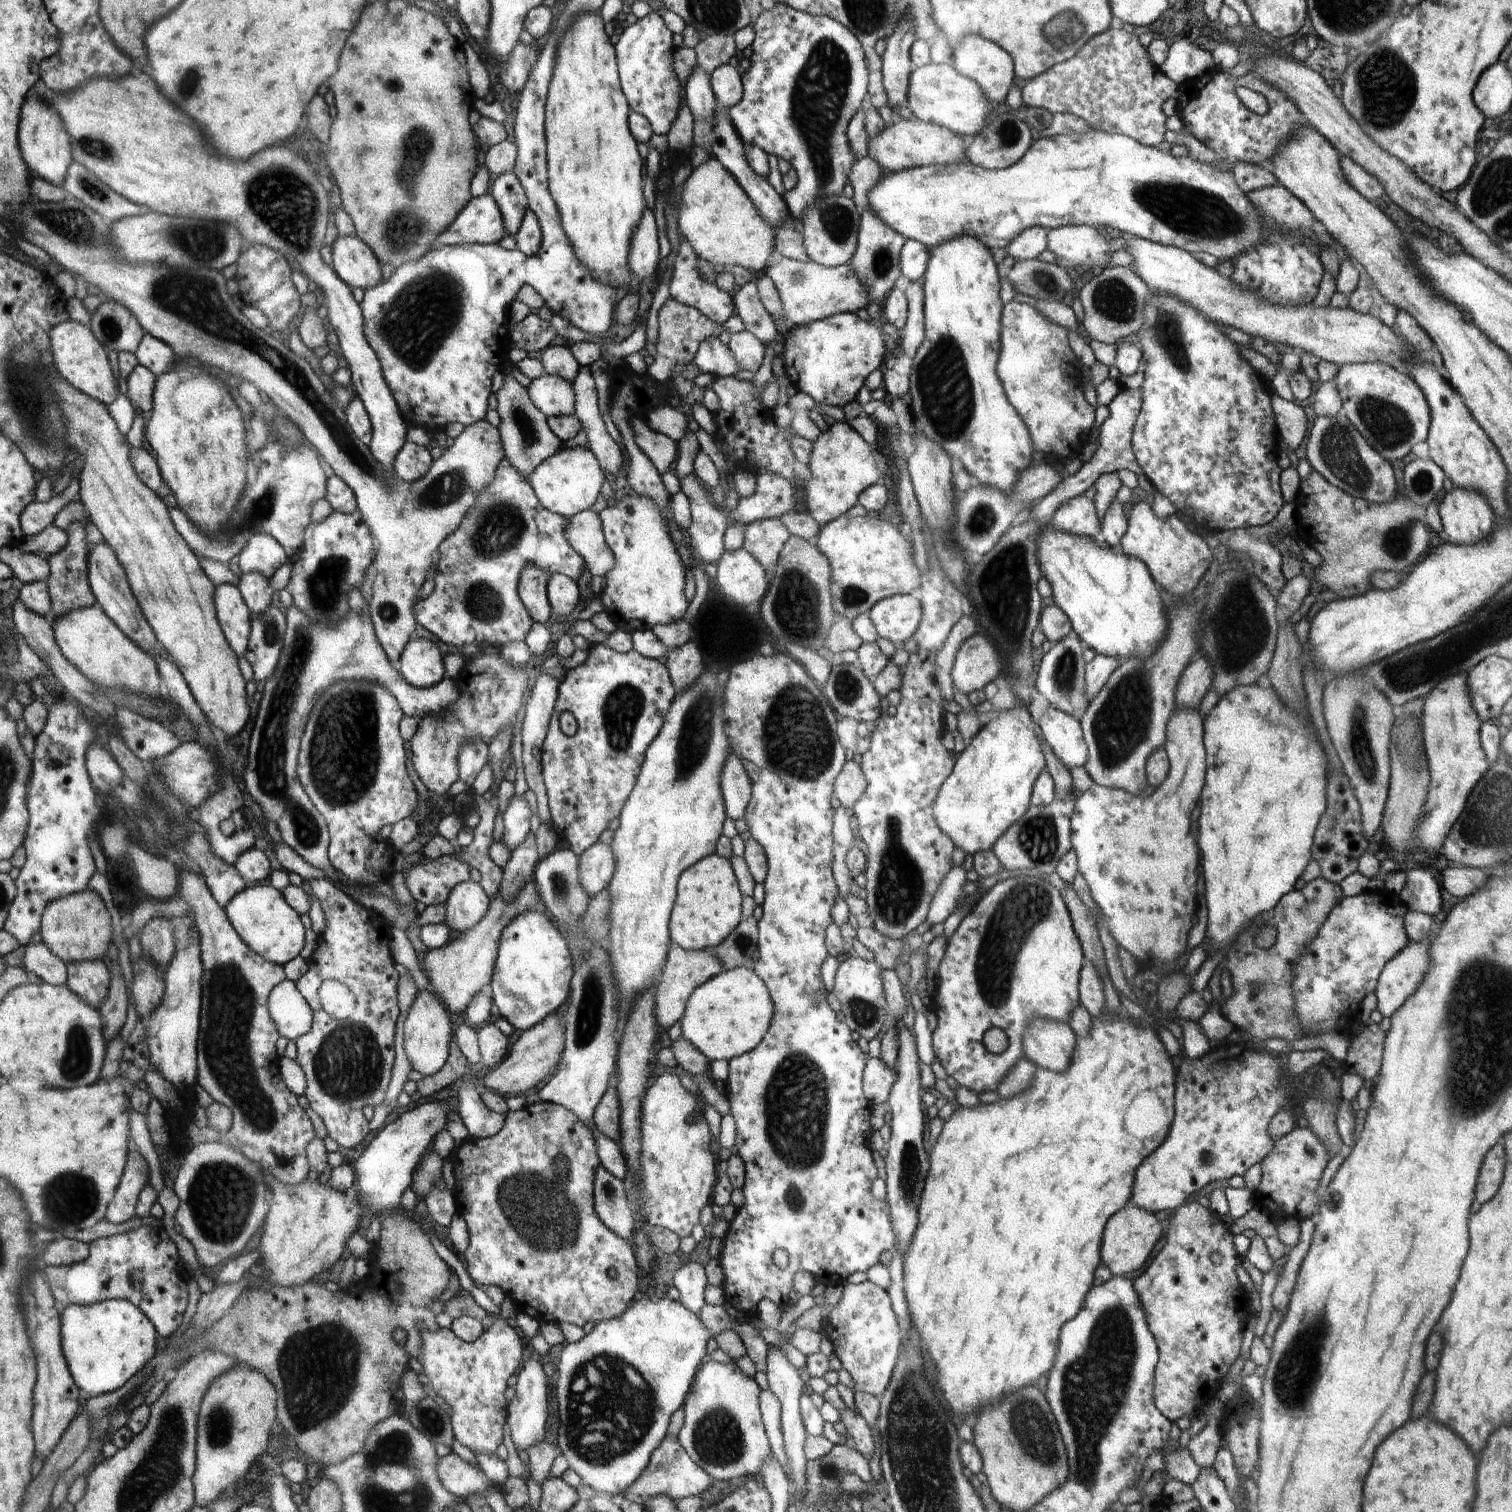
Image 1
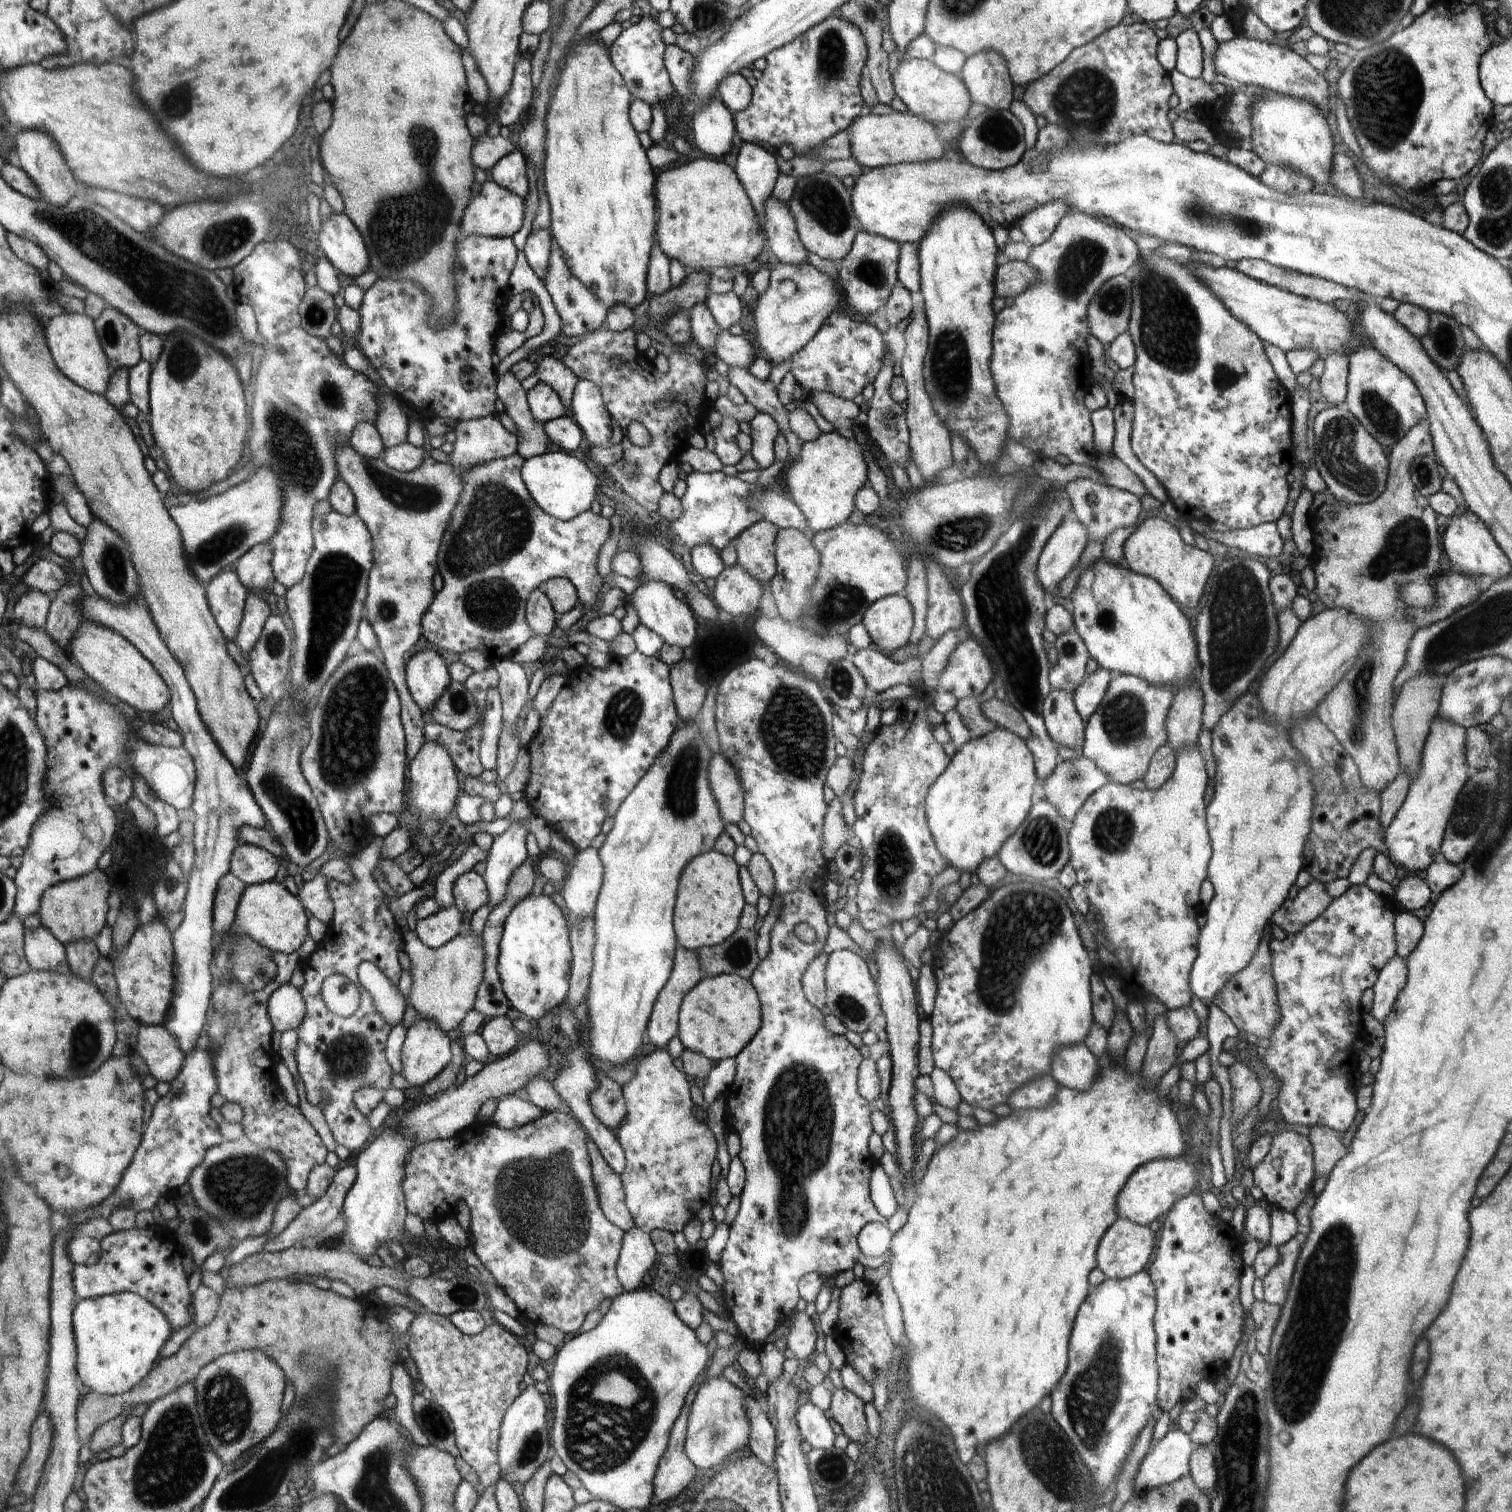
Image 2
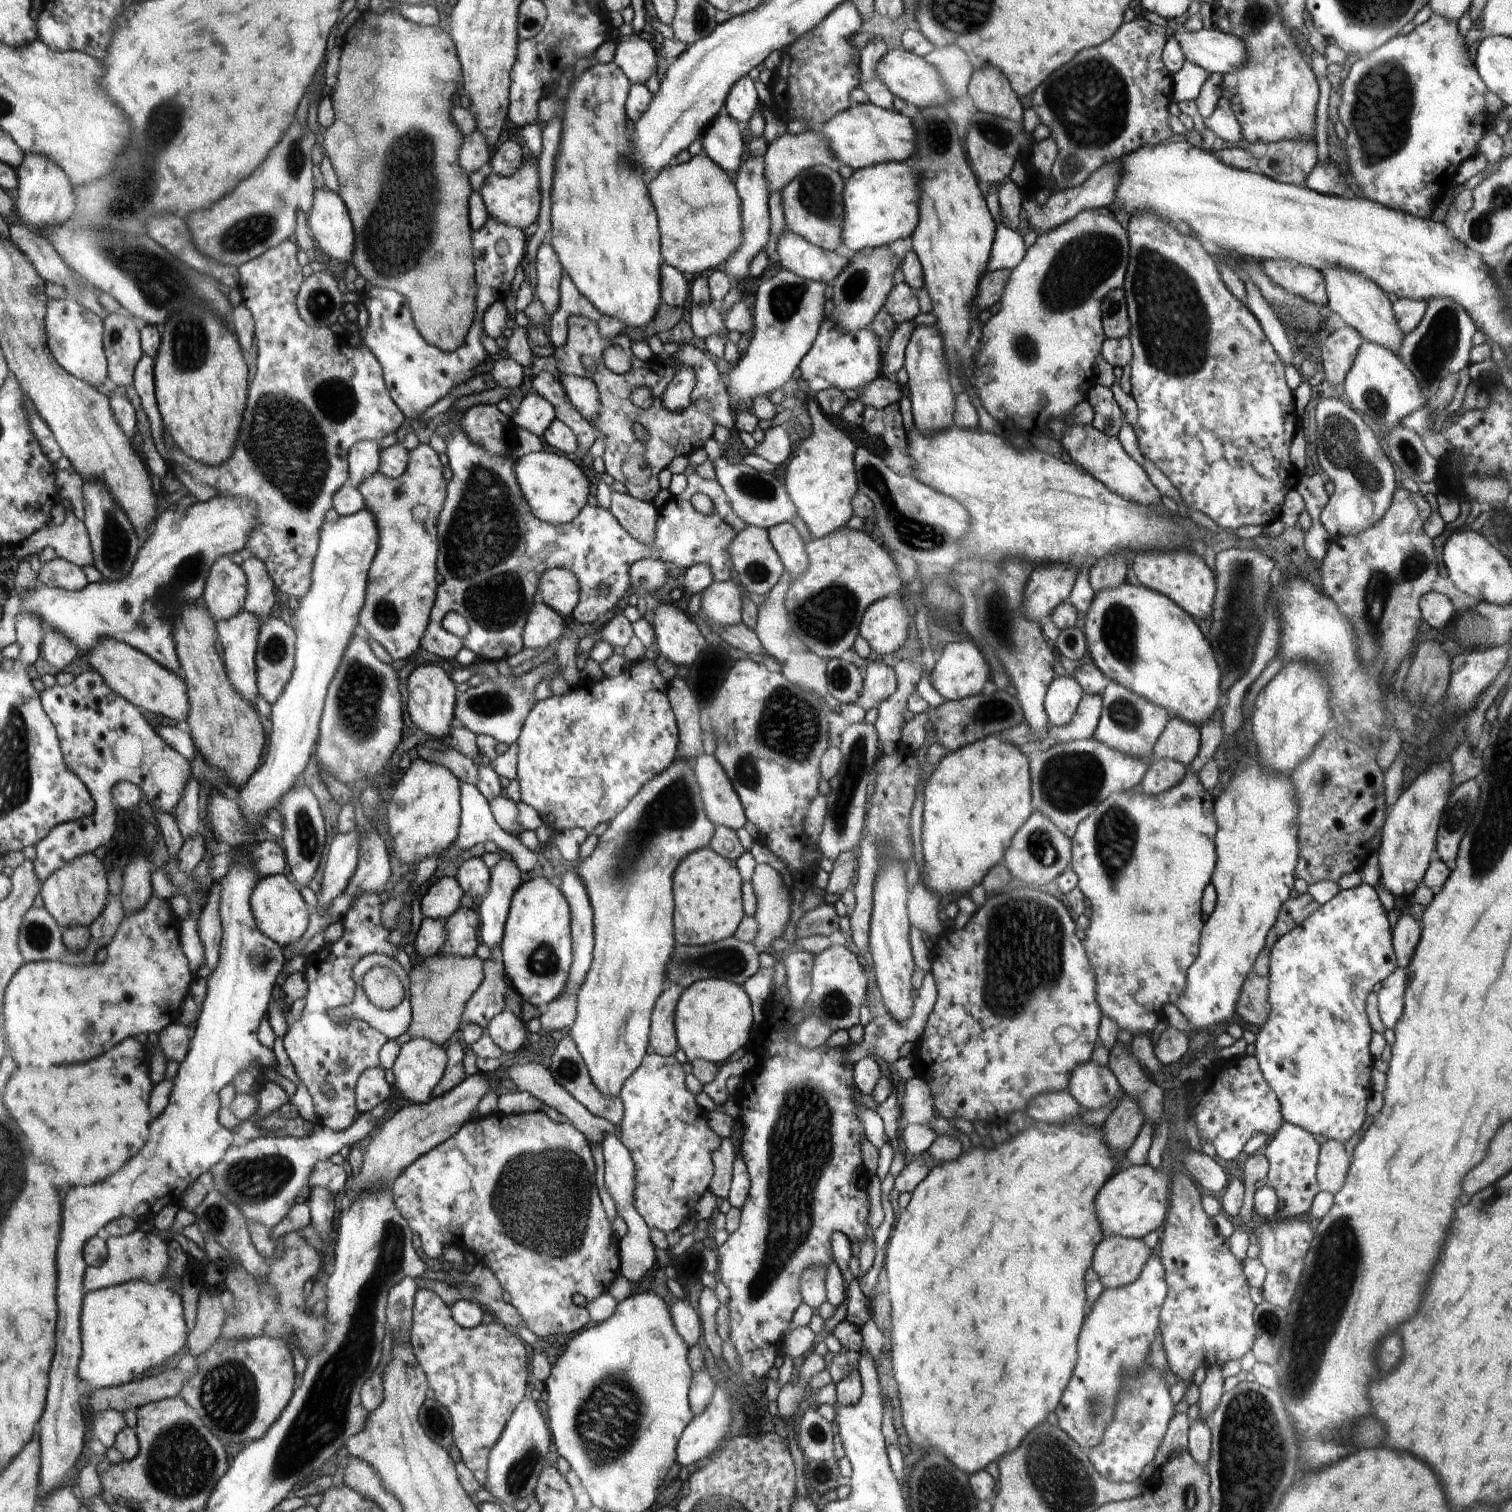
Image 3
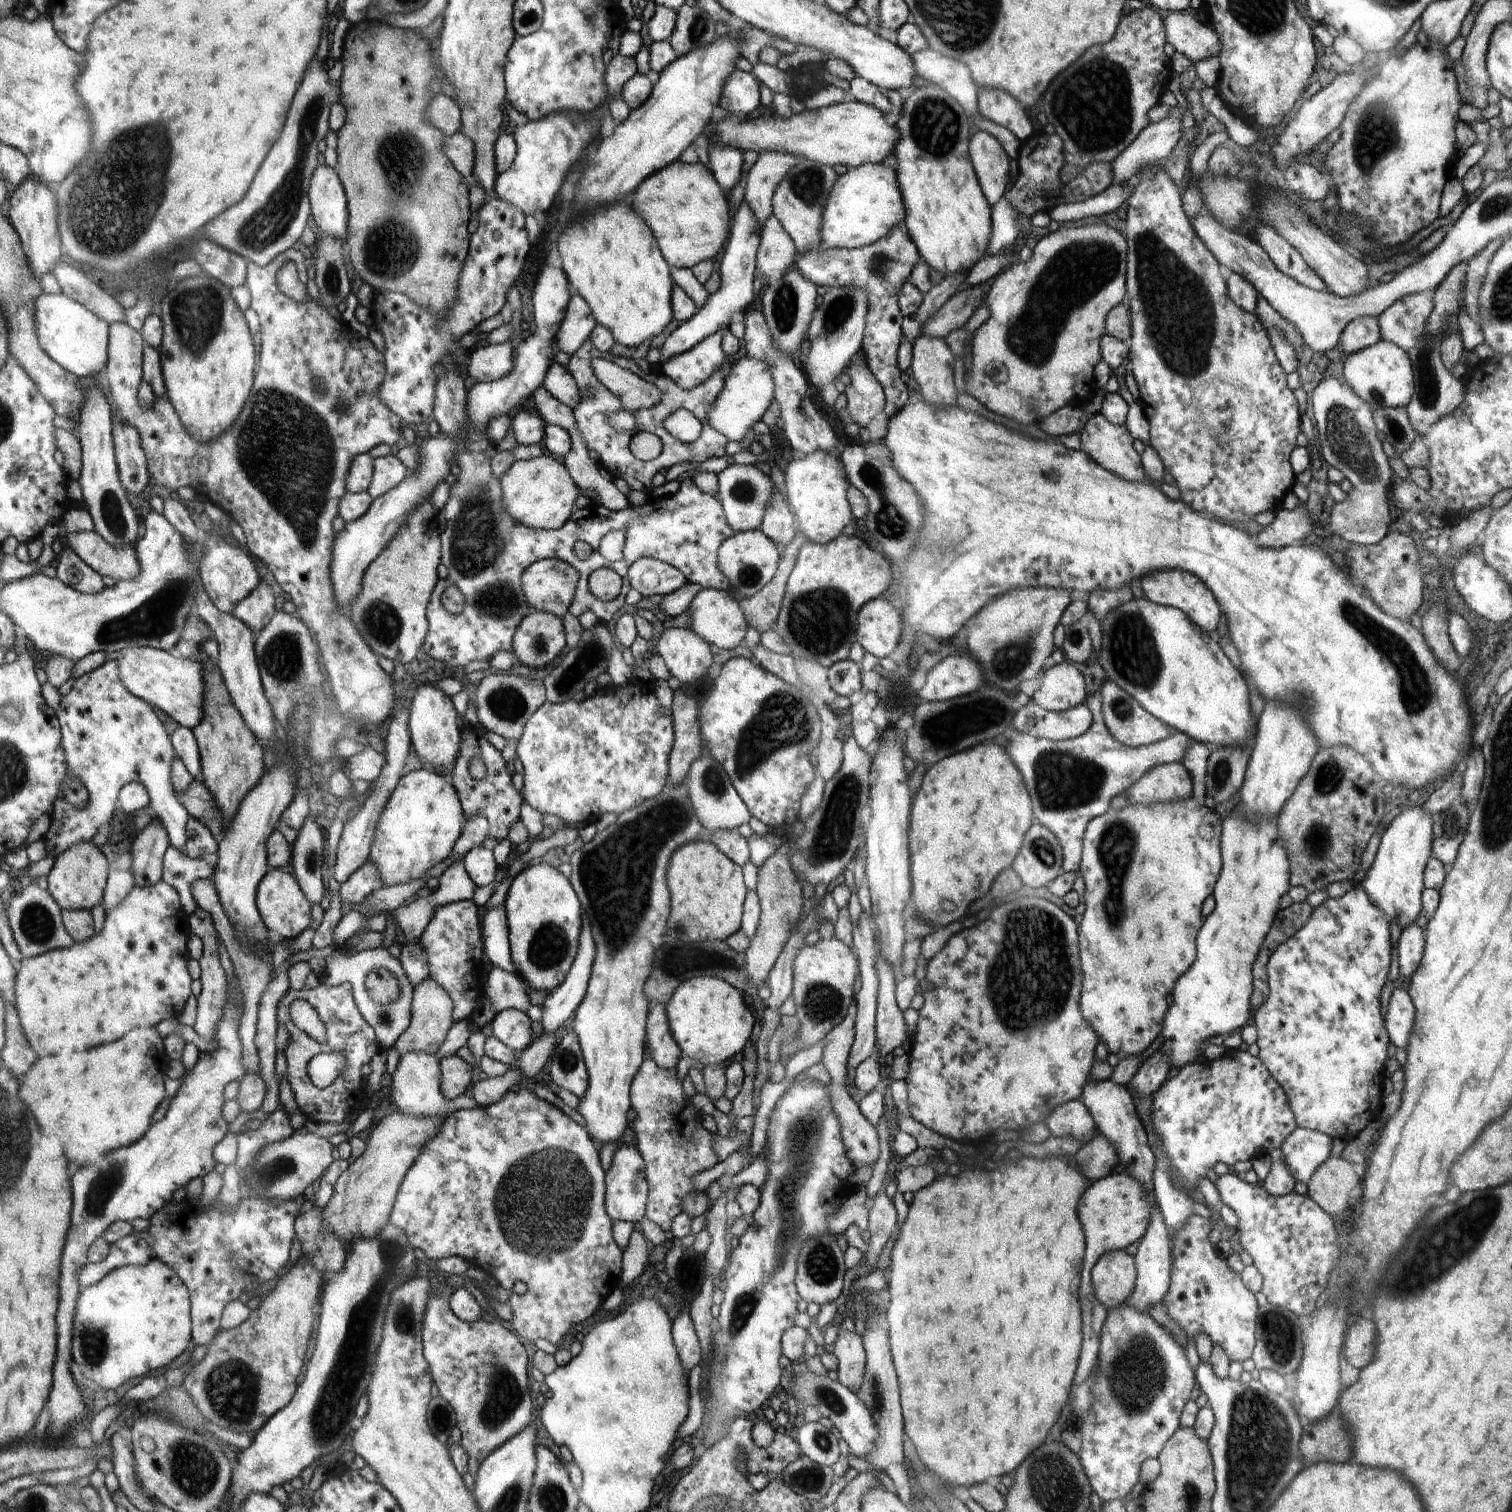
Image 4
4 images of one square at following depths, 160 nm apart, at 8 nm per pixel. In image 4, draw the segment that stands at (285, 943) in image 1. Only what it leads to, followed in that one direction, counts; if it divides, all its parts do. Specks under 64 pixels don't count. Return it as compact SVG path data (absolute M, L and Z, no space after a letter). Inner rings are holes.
M282 869L268 871L258 888L258 909L264 924L272 935L281 940L296 938L311 926L310 904L306 894L302 894L299 881Z

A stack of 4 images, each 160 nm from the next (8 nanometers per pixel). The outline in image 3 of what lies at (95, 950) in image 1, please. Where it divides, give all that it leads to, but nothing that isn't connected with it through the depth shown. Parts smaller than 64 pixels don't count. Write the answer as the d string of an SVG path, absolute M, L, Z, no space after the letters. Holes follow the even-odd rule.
M94 853L80 858L56 871L41 888L41 896L50 914L56 918L62 928L70 926L87 927L92 924L106 906L108 900L108 882L106 870Z

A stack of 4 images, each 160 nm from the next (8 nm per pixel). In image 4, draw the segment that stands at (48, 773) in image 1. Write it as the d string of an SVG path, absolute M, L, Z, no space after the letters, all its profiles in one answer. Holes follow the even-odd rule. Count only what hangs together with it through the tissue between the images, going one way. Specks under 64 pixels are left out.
M108 661L81 676L75 687L66 696L62 696L59 707L56 712L60 717L63 725L64 748L67 750L67 761L70 772L76 777L89 792L89 803L86 807L81 808L78 800L72 801L71 798L66 799L65 796L59 800L55 808L53 823L51 829L47 832L46 844L49 848L49 854L52 852L57 858L70 851L75 844L90 843L94 834L98 834L102 830L102 826L106 826L114 814L116 808L116 796L119 796L118 790L123 788L132 781L139 782L146 788L149 794L149 806L153 810L153 814L161 821L166 829L170 845L184 852L187 838L187 822L190 813L187 808L178 800L172 784L172 764L176 760L175 748L172 748L170 739L164 726L160 724L160 720L156 718L153 706L142 700L140 697L134 696L119 679L119 672L116 663Z

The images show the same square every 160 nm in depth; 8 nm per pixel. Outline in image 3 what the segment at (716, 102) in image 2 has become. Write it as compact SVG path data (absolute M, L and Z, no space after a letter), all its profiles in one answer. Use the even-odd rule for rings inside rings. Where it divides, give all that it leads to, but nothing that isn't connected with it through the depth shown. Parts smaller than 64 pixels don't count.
M723 110L707 126L701 142L703 154L710 157L724 170L736 173L743 163L742 152L745 142L742 142L736 121Z

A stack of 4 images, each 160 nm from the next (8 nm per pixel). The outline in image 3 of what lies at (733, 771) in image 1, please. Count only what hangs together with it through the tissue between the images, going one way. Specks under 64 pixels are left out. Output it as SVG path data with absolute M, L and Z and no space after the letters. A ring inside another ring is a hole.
M700 755L695 761L695 772L709 820L735 831L742 828L746 824L744 807L718 759L714 755Z

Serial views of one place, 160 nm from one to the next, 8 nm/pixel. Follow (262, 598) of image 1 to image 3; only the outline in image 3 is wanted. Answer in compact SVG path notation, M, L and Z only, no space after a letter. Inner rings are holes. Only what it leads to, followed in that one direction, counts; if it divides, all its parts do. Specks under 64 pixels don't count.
M242 610L232 619L215 621L219 630L220 642L224 651L224 660L232 680L233 687L247 700L255 703L259 695L257 689L257 674L255 654L257 651L257 640L260 629L262 628L262 620L253 612Z

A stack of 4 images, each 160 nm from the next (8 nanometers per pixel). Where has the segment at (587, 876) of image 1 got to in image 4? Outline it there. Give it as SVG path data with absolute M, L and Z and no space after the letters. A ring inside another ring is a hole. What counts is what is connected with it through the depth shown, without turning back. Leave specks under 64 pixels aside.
M586 914L582 915L582 931L579 934L579 952L572 963L570 974L562 985L544 1000L542 1006L542 1026L544 1033L554 1033L559 1026L572 1016L584 1000L587 986L592 976L592 967L596 956L595 942Z

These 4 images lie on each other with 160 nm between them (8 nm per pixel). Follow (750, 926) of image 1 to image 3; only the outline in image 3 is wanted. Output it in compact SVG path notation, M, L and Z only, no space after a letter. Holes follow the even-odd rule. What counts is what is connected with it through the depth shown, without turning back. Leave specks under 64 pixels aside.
M735 935L722 939L718 943L707 945L676 945L675 955L677 957L669 963L669 980L670 983L678 983L683 990L695 982L713 978L744 984L748 978L758 972L759 954L753 942L738 940Z

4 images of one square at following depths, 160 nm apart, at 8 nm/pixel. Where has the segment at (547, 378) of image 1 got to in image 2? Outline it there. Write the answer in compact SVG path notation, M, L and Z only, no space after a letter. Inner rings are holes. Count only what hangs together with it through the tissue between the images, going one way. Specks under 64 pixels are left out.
M537 383L527 392L527 401L534 418L542 424L560 417L572 418L559 394L549 384Z

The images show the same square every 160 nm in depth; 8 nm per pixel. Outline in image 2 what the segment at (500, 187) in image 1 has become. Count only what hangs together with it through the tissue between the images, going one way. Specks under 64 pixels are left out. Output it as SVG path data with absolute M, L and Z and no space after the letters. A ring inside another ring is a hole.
M515 149L492 167L492 180L524 201L528 197L528 188L530 188L526 177L528 176L526 166L527 161L523 153Z

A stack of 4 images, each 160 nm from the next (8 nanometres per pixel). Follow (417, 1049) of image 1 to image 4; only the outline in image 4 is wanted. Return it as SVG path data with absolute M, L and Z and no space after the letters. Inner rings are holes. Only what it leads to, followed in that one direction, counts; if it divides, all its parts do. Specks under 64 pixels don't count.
M408 1051L399 1058L393 1074L392 1093L393 1101L400 1111L417 1117L446 1117L458 1109L473 1109L478 1106L472 1096L460 1096L450 1100L443 1095L442 1070L440 1060L436 1056L424 1051Z

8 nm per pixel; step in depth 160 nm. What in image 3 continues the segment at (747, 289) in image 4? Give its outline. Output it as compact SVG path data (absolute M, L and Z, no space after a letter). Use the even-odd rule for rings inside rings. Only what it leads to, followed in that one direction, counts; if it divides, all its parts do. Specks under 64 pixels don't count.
M750 155L736 170L736 184L741 198L742 219L743 219L743 242L738 251L728 259L725 273L732 280L733 285L738 285L749 274L749 265L753 258L764 250L768 244L770 234L769 219L769 184L765 177L765 160L761 156Z

